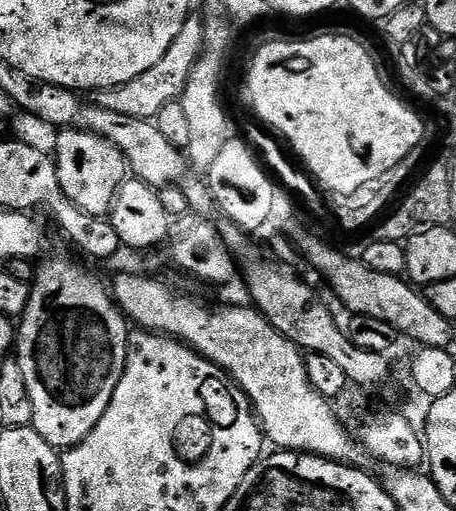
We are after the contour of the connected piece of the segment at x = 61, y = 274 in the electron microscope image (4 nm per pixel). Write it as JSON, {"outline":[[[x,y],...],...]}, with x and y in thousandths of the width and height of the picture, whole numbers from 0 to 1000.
{"outline":[[[121,501],[114,509],[103,509],[94,519],[88,521],[86,517],[75,526],[68,581],[37,634],[37,689],[42,681],[37,703],[46,716],[46,732],[55,732],[55,755],[64,755],[64,779],[72,787],[72,826],[68,836],[75,838],[81,849],[90,849],[90,857],[99,857],[99,865],[107,865],[112,877],[123,881],[167,877],[200,847],[204,834],[213,834],[213,826],[221,826],[221,810],[230,810],[230,802],[248,779],[248,763],[257,763],[279,714],[281,656],[283,628],[270,616],[261,597],[254,595],[252,581],[239,569],[237,558],[232,564],[213,542],[189,540],[178,519],[162,517],[147,501]]]}

